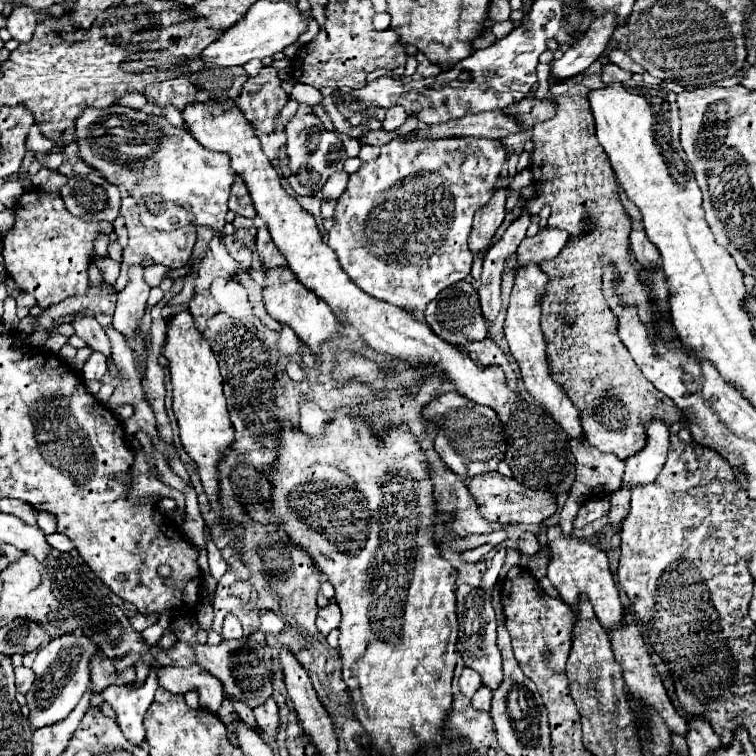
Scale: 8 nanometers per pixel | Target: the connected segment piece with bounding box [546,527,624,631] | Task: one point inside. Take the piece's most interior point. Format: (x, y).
(579, 567)

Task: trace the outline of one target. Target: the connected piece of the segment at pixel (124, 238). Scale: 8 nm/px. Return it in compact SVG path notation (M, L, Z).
M121 215L113 222L113 228L117 235L117 242L125 248L128 244L128 233L124 225L124 219Z

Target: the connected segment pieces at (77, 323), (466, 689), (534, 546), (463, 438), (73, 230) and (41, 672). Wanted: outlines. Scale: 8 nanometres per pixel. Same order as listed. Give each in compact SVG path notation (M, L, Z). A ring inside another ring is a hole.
M78 315L72 319L72 327L74 327L76 335L88 343L88 347L110 357L110 339L106 337L102 325L94 317Z
M464 667L464 671L462 671L462 675L460 675L460 681L458 681L458 687L460 687L460 691L462 691L462 695L466 695L468 699L472 699L472 695L480 689L480 677L472 671L472 669L468 669L468 667Z
M524 533L524 535L520 535L518 551L520 551L522 555L526 555L526 557L532 557L534 553L538 553L538 551L540 551L540 543L538 543L536 535L534 535L534 533Z
M452 391L432 401L424 411L424 417L438 425L438 437L434 441L434 447L450 471L460 477L476 477L498 469L498 463L506 455L506 437L502 433L502 423L494 409L476 405L464 395Z
M28 189L14 211L16 223L2 239L2 257L6 261L6 271L16 281L18 289L32 293L42 309L60 303L70 295L84 293L88 289L86 269L92 259L94 237L100 231L110 235L112 223L78 219L66 209L60 193L38 189Z
M62 635L60 639L52 639L46 647L42 647L34 659L32 671L36 673L34 687L26 693L28 709L30 709L30 725L32 729L54 725L66 719L82 695L88 691L88 663L96 645L88 637Z

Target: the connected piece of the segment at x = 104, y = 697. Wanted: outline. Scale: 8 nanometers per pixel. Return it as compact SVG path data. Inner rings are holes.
M158 669L150 671L150 675L148 675L148 679L142 687L136 687L136 685L128 687L128 685L122 683L122 675L118 675L116 683L112 687L108 687L108 691L94 694L90 700L91 708L99 705L100 701L106 701L116 709L118 725L120 725L124 737L132 745L142 745L144 739L146 739L142 719L144 719L144 713L154 699L154 691L158 689L156 671Z

